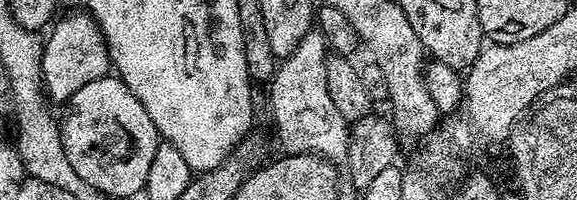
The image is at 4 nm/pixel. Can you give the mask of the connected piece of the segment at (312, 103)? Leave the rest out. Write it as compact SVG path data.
M317 31L308 32L300 43L296 43L296 51L292 51L292 55L285 57L275 68L269 82L270 113L278 128L278 141L286 148L283 150L287 154L317 153L327 159L347 156L351 130L344 115L336 111L332 95L328 95L327 56L324 35Z

